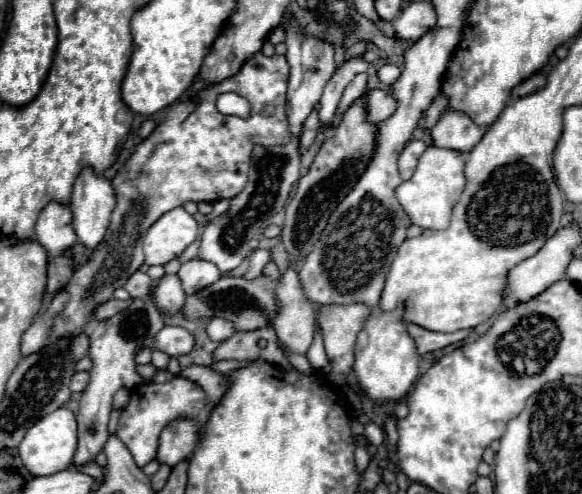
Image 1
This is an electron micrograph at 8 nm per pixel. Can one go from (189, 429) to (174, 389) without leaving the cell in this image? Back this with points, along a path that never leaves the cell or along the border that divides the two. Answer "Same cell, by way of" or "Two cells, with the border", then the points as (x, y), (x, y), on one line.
Two cells, with the border (156, 459), (161, 432), (169, 424), (172, 424), (174, 421), (180, 419), (201, 420)

